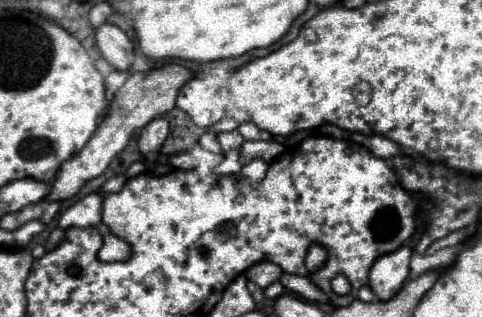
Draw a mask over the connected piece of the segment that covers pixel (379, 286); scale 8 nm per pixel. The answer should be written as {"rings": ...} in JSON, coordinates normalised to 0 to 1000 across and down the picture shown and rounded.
{"rings":[[[844,773],[815,792],[815,804],[790,804],[774,830],[766,861],[766,905],[790,950],[807,950],[849,874],[849,817],[853,785]]]}

